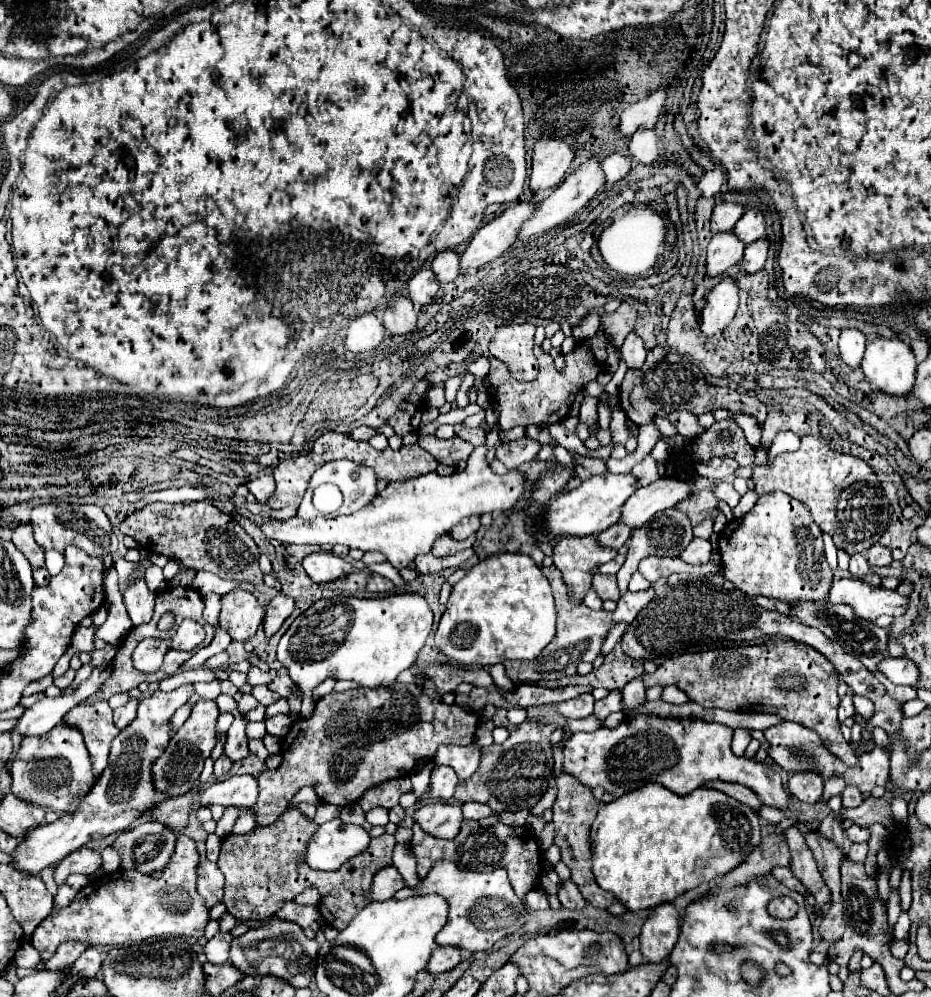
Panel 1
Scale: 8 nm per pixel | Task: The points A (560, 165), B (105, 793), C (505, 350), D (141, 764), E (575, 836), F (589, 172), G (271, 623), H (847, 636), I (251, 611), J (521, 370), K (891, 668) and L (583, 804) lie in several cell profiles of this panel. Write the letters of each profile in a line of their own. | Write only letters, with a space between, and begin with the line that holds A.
A
B D
C J
E L
F
G
H
I
K

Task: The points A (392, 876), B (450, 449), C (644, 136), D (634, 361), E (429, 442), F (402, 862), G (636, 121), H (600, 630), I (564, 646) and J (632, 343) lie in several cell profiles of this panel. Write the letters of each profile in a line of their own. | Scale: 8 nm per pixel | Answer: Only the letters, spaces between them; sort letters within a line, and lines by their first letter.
A
B E
C
D J
F
G
H I

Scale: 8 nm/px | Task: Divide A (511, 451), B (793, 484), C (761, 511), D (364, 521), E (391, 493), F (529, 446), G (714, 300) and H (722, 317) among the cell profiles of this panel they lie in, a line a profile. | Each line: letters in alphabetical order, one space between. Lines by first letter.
A F
B
C
D E
G H

